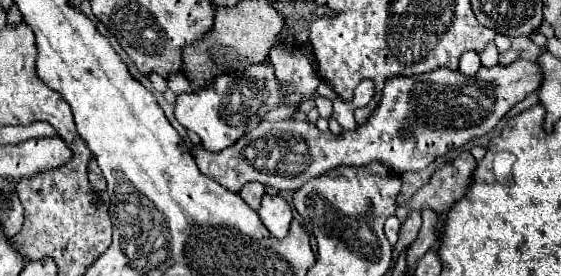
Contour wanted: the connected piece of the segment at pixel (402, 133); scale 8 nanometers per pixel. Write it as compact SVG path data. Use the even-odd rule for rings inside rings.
M522 58L510 66L480 68L474 78L458 70L434 70L412 78L390 78L384 86L380 106L356 132L344 130L342 136L334 136L332 132L320 132L306 120L260 122L228 150L208 152L196 146L192 154L208 178L232 192L238 192L246 182L260 182L276 190L294 192L310 178L318 178L342 164L364 166L368 162L382 162L398 174L422 170L438 156L488 134L514 104L522 102L532 90L538 90L540 84L542 70L538 62Z

